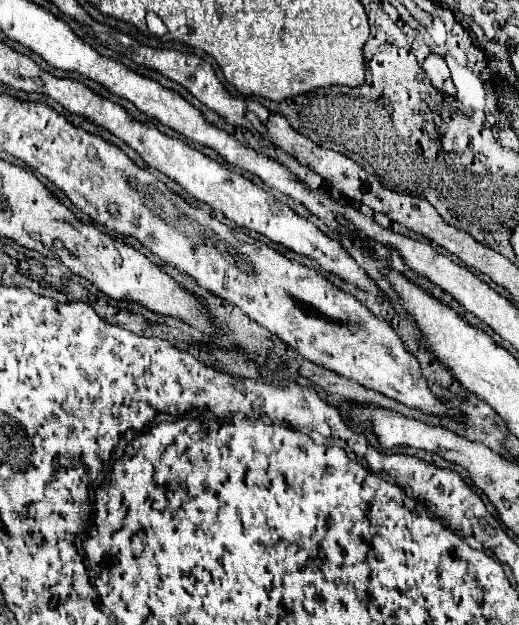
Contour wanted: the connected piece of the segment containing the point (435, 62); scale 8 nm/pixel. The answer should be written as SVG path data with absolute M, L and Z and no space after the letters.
M430 53L424 59L424 65L422 67L426 71L426 77L432 81L432 85L438 91L442 91L446 95L456 95L456 87L454 87L452 79L450 79L450 69L448 69L448 65L446 65L446 61L444 61L442 55Z

